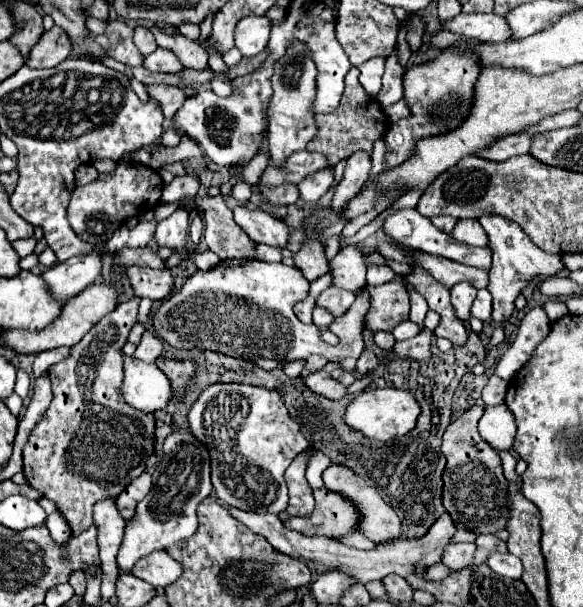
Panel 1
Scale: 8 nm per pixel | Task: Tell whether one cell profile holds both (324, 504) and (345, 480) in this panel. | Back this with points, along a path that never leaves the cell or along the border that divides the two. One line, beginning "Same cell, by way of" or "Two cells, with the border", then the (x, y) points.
Two cells, with the border (324, 488), (344, 495), (355, 504), (356, 510), (359, 510), (360, 513), (358, 531)

